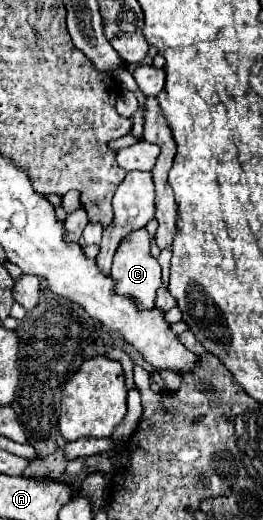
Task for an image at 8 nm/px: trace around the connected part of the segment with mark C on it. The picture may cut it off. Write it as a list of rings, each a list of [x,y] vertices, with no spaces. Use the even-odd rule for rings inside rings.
[[[145,228],[131,230],[125,236],[125,240],[121,240],[121,244],[115,252],[111,276],[117,280],[117,294],[135,298],[141,308],[153,308],[155,292],[161,286],[161,266],[159,266],[157,258],[151,254],[151,236]]]

